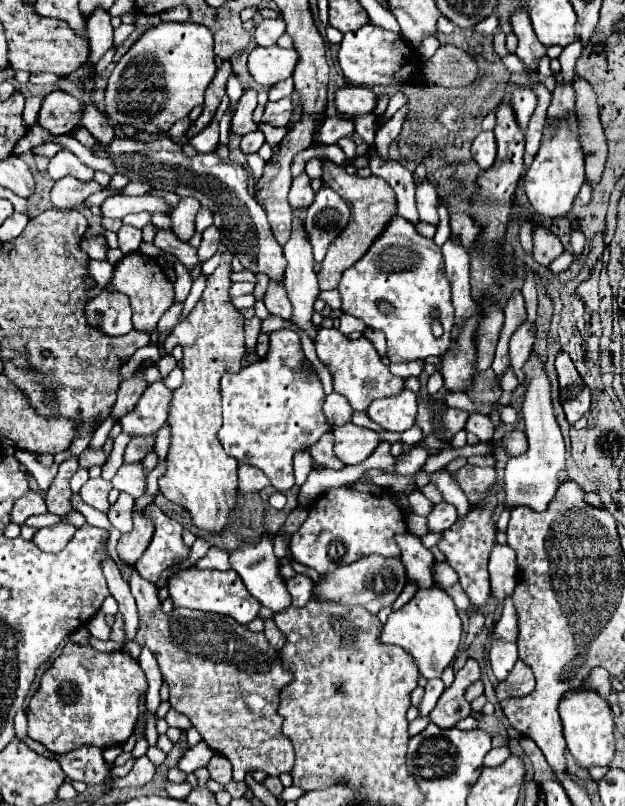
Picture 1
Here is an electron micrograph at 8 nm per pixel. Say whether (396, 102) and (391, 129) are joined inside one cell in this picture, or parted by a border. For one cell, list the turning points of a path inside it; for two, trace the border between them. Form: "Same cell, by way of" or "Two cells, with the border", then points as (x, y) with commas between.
Two cells, with the border (378, 127), (383, 126), (399, 109), (401, 109), (401, 107), (403, 107), (403, 105), (407, 104)

